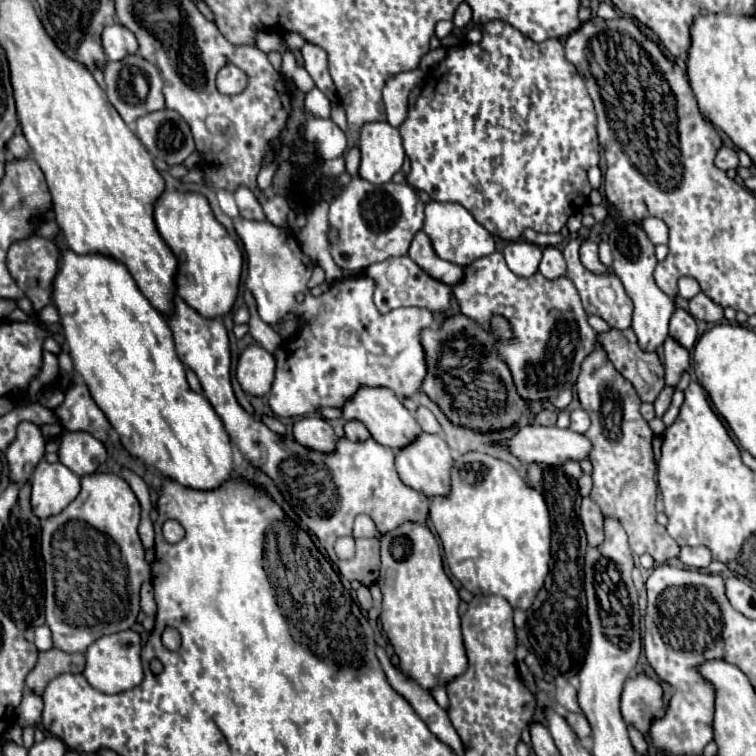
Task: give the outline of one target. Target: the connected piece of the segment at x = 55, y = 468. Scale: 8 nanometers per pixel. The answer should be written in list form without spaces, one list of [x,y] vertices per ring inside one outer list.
[[[42,459],[30,483],[32,511],[40,519],[58,515],[80,493],[80,477],[60,461],[48,463]]]

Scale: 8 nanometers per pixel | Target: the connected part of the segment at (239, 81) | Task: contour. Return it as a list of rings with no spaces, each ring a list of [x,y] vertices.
[[[224,65],[218,71],[216,85],[218,85],[218,91],[224,95],[242,93],[246,89],[246,73],[242,73],[242,69],[238,69],[236,65]]]

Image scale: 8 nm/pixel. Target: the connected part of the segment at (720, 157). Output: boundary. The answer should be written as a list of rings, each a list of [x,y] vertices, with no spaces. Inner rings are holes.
[[[722,147],[716,155],[716,167],[722,169],[722,171],[728,171],[728,169],[736,169],[740,163],[738,163],[738,153],[730,147]]]

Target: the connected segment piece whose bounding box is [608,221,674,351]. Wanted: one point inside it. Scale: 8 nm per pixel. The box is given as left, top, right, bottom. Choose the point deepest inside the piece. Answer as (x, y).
(634, 262)

